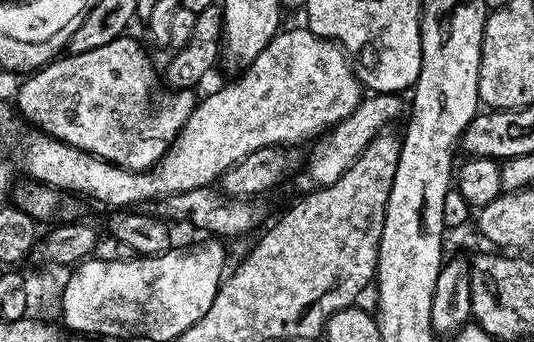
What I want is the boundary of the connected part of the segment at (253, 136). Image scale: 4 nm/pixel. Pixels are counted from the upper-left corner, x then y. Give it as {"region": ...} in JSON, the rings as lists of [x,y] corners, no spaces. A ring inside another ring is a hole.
{"region":[[[280,29],[269,44],[242,71],[236,82],[223,86],[212,92],[208,98],[199,98],[194,109],[187,115],[187,123],[179,130],[175,143],[167,150],[167,155],[150,168],[129,170],[125,166],[116,166],[103,158],[73,148],[56,138],[42,132],[31,132],[19,146],[19,162],[28,174],[32,183],[41,186],[52,186],[57,191],[73,190],[79,194],[95,194],[95,198],[103,206],[123,206],[119,208],[135,208],[138,202],[150,203],[152,200],[166,198],[168,194],[185,192],[193,188],[211,186],[218,183],[223,173],[230,166],[236,166],[242,158],[257,152],[266,146],[282,146],[299,144],[314,134],[322,135],[345,120],[359,107],[365,90],[355,73],[348,55],[341,47],[327,38],[318,38],[313,31]]]}

